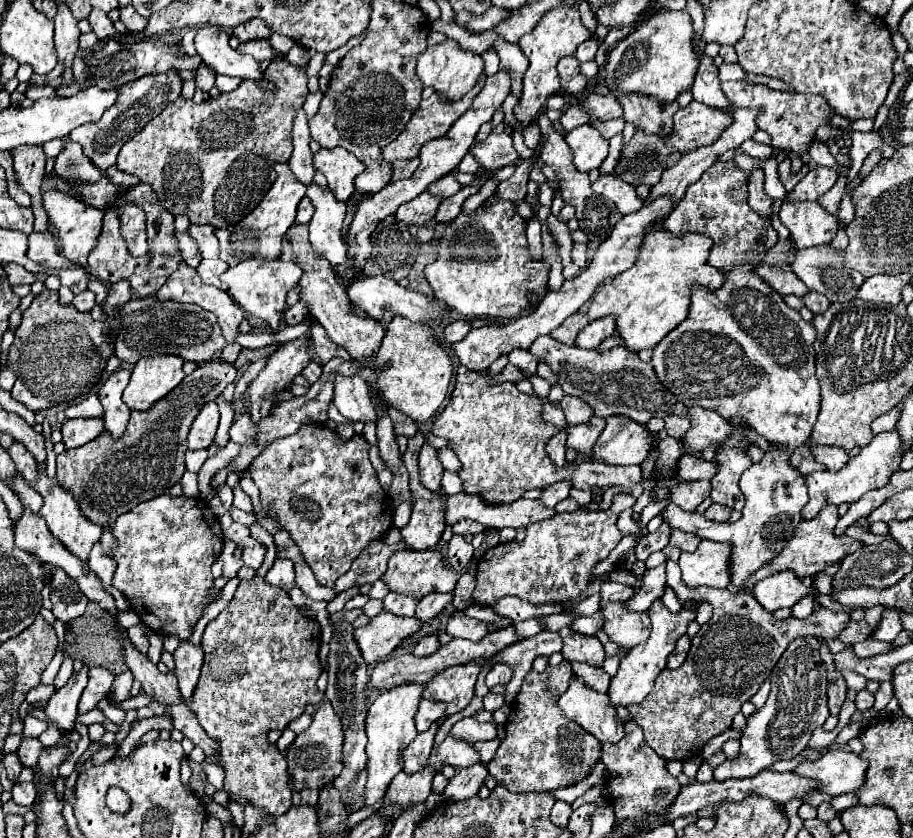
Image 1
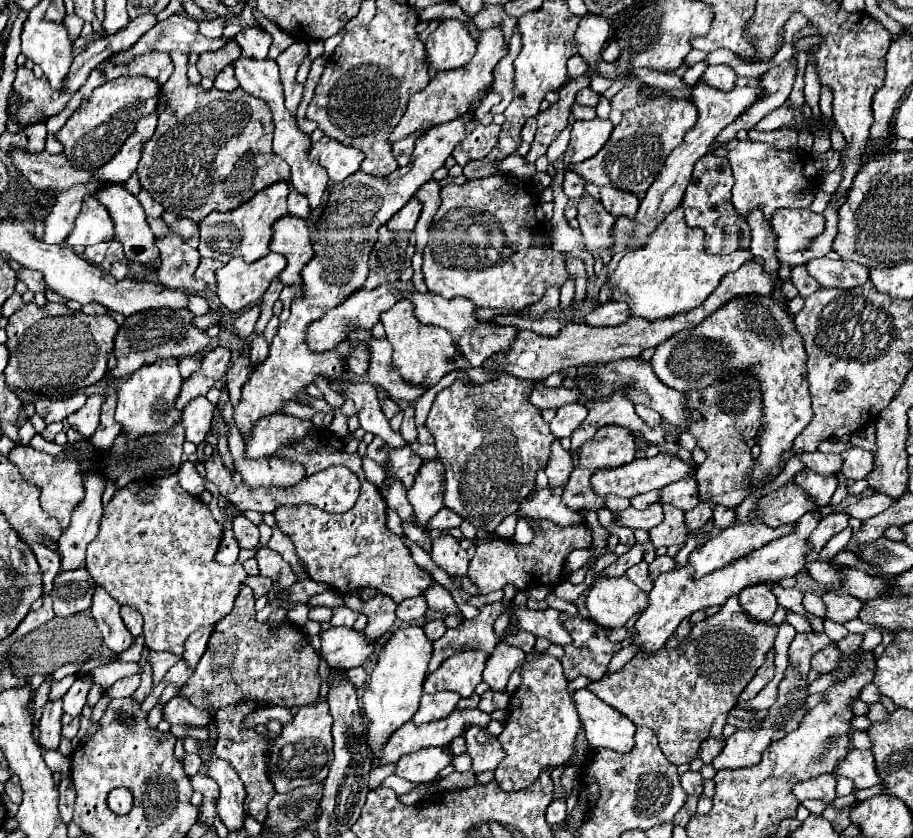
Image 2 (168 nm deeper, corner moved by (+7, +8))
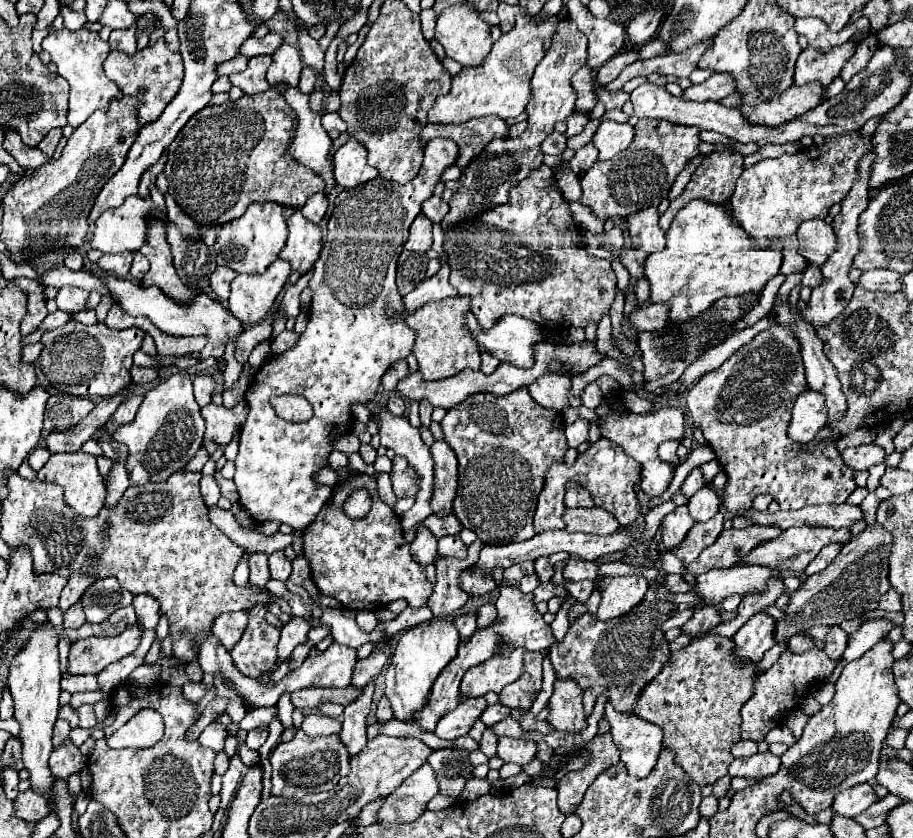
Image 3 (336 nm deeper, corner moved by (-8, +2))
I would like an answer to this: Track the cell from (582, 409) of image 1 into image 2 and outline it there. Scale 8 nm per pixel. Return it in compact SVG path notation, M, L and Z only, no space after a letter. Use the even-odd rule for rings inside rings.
M536 382L532 388L532 404L538 406L540 410L542 408L556 410L562 404L574 404L578 400L580 400L580 390L576 388L564 388L564 386L544 388L540 382Z

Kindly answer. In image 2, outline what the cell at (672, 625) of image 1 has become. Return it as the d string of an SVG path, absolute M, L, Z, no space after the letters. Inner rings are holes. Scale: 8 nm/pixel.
M816 510L816 514L808 512L794 524L796 530L792 530L790 534L768 542L766 546L758 548L756 552L752 552L744 558L738 558L736 562L732 562L732 566L724 566L724 570L714 570L712 574L706 574L700 580L692 580L692 574L688 574L688 566L674 570L674 572L660 574L654 580L648 608L640 614L640 618L634 624L636 636L634 636L632 644L636 644L640 648L638 654L646 654L646 656L656 654L660 648L666 646L666 640L674 634L676 626L686 616L692 616L694 612L704 610L708 606L722 606L732 594L740 594L740 590L750 586L750 584L758 584L758 582L766 582L766 580L782 580L786 576L796 576L804 568L808 554L812 550L808 536L812 534L812 530L818 526L820 520L822 520L820 510Z

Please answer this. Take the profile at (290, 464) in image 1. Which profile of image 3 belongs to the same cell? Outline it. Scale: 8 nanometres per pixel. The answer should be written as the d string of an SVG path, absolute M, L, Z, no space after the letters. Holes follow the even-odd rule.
M367 474L351 476L349 480L343 482L343 486L335 488L335 494L327 502L327 506L303 530L303 556L309 560L311 578L317 584L319 592L323 596L335 598L349 610L377 610L379 606L387 606L389 602L395 602L399 598L405 598L409 602L409 606L419 608L419 606L425 606L431 596L433 586L429 584L429 580L425 576L425 568L419 568L419 564L415 564L415 560L411 558L409 542L403 538L401 520L397 518L393 508L389 508L377 496L377 482L373 476L367 476ZM357 488L367 488L373 504L371 504L371 510L363 518L349 518L343 512L343 504L351 496L351 492Z

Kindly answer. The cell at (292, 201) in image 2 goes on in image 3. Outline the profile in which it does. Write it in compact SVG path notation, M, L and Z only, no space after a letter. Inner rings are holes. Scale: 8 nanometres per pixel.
M315 194L315 196L309 196L309 200L307 200L307 204L301 208L301 212L303 212L303 216L309 218L313 224L319 224L321 218L325 216L325 212L327 212L327 206L329 206L327 194Z

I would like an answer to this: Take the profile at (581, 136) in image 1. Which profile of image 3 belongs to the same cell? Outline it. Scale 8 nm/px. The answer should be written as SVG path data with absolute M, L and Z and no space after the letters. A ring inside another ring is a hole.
M603 120L593 136L595 148L599 150L599 160L611 160L619 152L627 150L635 138L631 124L617 124L613 120Z

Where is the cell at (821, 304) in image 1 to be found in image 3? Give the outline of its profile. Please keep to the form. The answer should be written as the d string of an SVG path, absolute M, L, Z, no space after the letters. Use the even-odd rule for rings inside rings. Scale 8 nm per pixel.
M809 264L807 270L803 272L803 280L801 280L801 284L803 284L803 286L809 286L809 288L819 286L819 284L821 284L821 270L819 270L819 266Z

